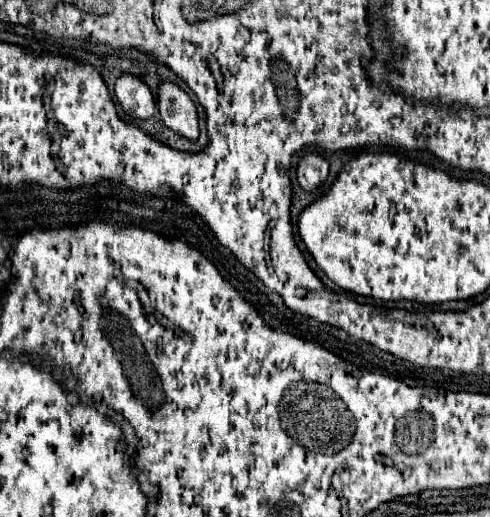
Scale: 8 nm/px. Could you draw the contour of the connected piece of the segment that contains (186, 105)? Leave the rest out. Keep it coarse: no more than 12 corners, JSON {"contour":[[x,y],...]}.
{"contour":[[158,84],[162,122],[182,136],[198,120],[196,106],[178,84]]}

